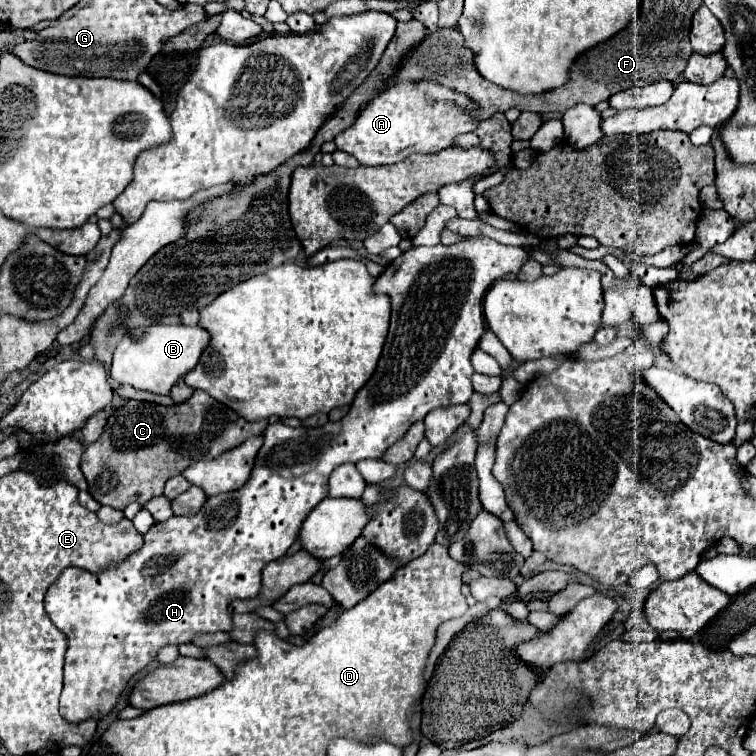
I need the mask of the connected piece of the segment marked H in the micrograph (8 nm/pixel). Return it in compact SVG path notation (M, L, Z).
M473 236L473 238L463 238L459 240L457 244L451 244L451 246L445 246L445 244L437 244L437 246L415 246L407 252L403 252L399 258L395 258L387 270L377 278L377 282L373 284L373 290L375 292L385 292L389 298L391 298L391 326L389 326L389 334L387 334L387 340L385 340L385 346L383 346L383 352L381 352L381 358L379 358L379 364L377 364L377 370L373 372L371 380L357 392L349 412L337 420L337 422L327 422L323 426L317 426L317 428L291 428L291 426L285 426L285 424L271 424L265 432L265 442L261 446L261 450L257 452L257 458L255 458L255 464L253 464L253 470L251 470L251 476L249 480L239 488L239 490L233 490L233 492L225 492L225 494L217 494L217 496L211 496L207 498L207 502L203 504L203 508L195 514L195 516L171 516L167 518L165 522L157 522L151 526L151 530L143 536L145 538L145 544L141 546L141 550L137 550L133 556L129 556L125 562L117 564L115 568L109 568L101 574L91 574L91 572L85 572L85 570L77 570L77 568L67 568L59 580L47 590L47 596L45 596L45 610L49 614L49 618L53 620L53 624L63 630L67 634L67 640L69 640L69 648L67 648L67 654L65 654L65 686L63 686L63 694L61 694L61 714L69 720L69 722L81 722L81 720L87 720L89 716L91 718L103 718L119 700L121 692L125 690L129 678L133 674L137 674L139 670L143 670L155 656L157 656L157 650L165 644L181 644L181 642L191 642L195 634L199 632L217 632L217 630L231 630L231 614L227 612L227 606L241 598L255 598L259 594L259 588L261 588L261 570L265 564L269 564L271 560L277 560L281 558L287 548L297 540L297 532L299 532L299 526L301 522L305 520L305 516L323 500L327 498L327 480L329 480L329 474L341 466L341 464L357 464L359 460L365 460L365 458L381 458L385 454L385 450L395 442L399 440L407 428L421 420L425 414L429 414L433 408L439 408L439 406L451 406L451 404L461 404L461 402L469 402L471 394L473 394L473 386L471 386L471 374L475 372L473 366L471 366L471 354L473 350L477 348L479 344L479 338L483 336L485 332L485 318L483 318L483 296L487 292L487 288L507 276L507 274L517 274L519 268L529 260L529 252L525 248L519 248L519 246L505 246L505 244L499 244L497 240L493 238L487 238L487 236Z

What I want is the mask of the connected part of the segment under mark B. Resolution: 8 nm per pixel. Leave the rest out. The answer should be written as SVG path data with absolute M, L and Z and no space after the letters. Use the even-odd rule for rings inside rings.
M155 324L155 326L149 326L149 330L135 328L135 330L125 332L121 342L117 344L109 372L111 372L111 378L119 384L129 384L133 388L149 390L149 392L155 392L155 394L169 394L173 384L181 376L185 376L189 370L195 368L195 364L197 364L197 360L199 360L199 356L205 350L207 344L209 344L209 332L203 330L201 326L183 326L183 324L163 326L163 324Z

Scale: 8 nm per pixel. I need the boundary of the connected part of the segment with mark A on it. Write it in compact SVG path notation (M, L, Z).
M397 84L367 102L367 106L359 110L355 122L345 132L339 132L333 142L337 144L337 150L353 154L367 166L399 162L411 152L431 154L451 146L455 136L477 128L477 120L471 118L465 108L473 108L473 102L465 96L455 96L455 92L449 92L439 84Z

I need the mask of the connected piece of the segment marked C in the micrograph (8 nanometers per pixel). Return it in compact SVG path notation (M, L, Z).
M195 390L187 402L175 404L173 408L125 400L107 418L107 426L99 440L85 448L81 472L89 484L89 494L99 504L123 510L131 502L145 504L161 496L165 482L193 462L193 448L197 448L197 460L215 458L251 436L261 436L265 428L267 420L249 422L201 390Z

